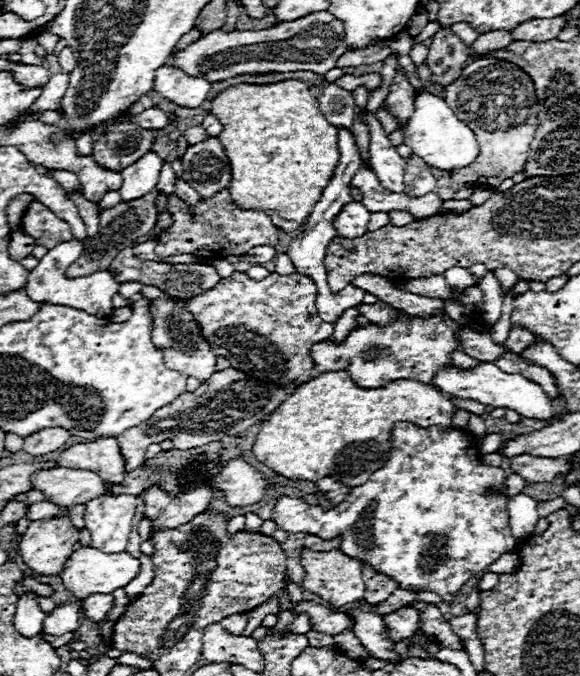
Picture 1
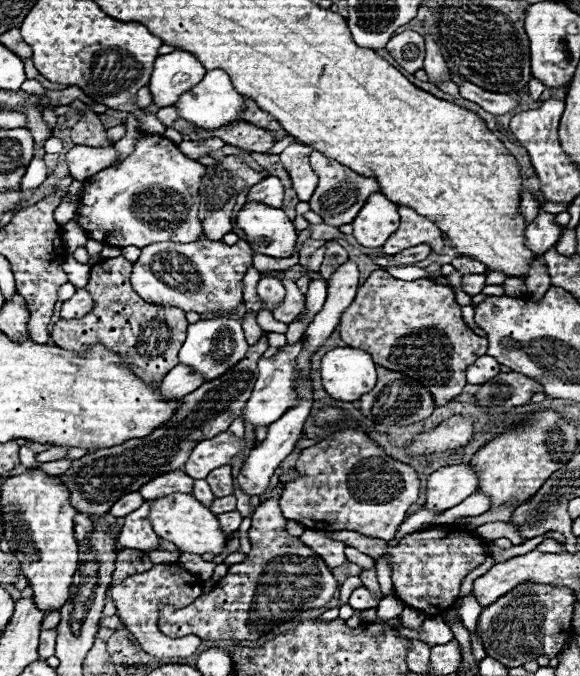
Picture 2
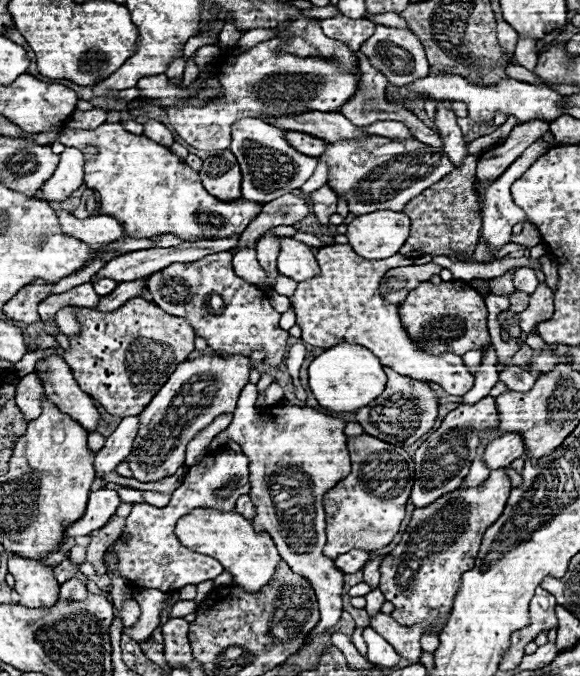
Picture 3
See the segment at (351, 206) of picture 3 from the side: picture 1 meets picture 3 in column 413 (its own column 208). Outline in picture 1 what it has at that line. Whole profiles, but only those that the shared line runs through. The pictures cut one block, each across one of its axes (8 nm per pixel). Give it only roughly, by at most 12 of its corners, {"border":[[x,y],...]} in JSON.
{"border":[[218,138],[186,150],[184,180],[202,196],[216,196],[232,180]]}

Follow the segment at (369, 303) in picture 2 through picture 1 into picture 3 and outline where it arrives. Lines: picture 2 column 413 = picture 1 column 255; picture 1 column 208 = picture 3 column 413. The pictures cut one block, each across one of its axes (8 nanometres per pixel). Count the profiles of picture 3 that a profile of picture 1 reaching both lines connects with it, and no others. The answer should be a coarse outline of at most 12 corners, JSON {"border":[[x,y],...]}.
{"border":[[466,280],[422,282],[398,304],[422,352],[490,342]]}

